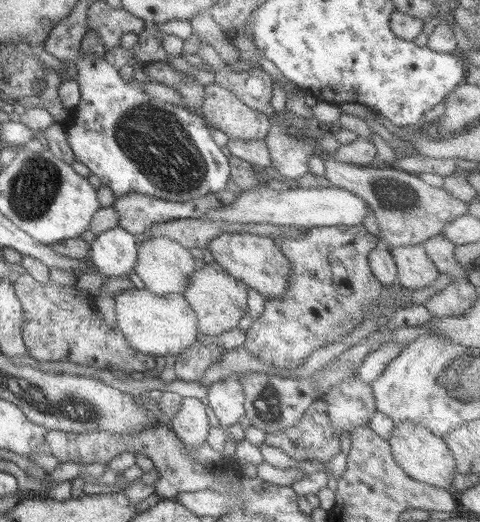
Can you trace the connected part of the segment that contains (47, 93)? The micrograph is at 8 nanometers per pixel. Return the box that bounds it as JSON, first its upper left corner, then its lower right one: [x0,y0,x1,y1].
[19,68,70,122]

